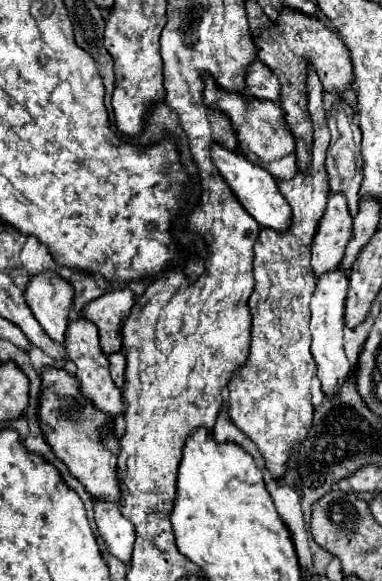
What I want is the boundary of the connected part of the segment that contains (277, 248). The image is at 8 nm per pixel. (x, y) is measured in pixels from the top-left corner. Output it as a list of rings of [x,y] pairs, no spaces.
[[[308,65],[308,75],[306,75],[306,89],[308,89],[308,113],[310,113],[310,121],[314,127],[314,143],[312,143],[312,165],[308,169],[308,173],[304,175],[302,171],[296,171],[296,175],[290,181],[278,181],[278,187],[284,195],[284,199],[290,203],[292,207],[292,223],[286,231],[274,231],[264,227],[258,235],[258,241],[254,245],[254,291],[248,299],[248,307],[252,311],[252,339],[250,339],[250,351],[248,351],[248,359],[246,363],[236,369],[236,373],[232,375],[228,389],[228,413],[232,423],[248,437],[256,443],[256,447],[260,449],[262,457],[266,459],[266,467],[272,473],[274,479],[278,479],[284,471],[286,471],[286,459],[288,459],[288,451],[292,447],[296,447],[310,429],[312,423],[312,403],[310,403],[310,381],[314,377],[314,357],[310,353],[310,297],[314,291],[314,283],[316,277],[312,273],[310,267],[310,243],[312,237],[316,233],[318,221],[326,209],[326,197],[328,197],[328,179],[326,179],[326,169],[324,169],[324,157],[326,157],[326,149],[330,143],[330,131],[326,127],[326,111],[322,105],[322,93],[324,87],[318,79],[318,75],[314,73],[312,65]]]

